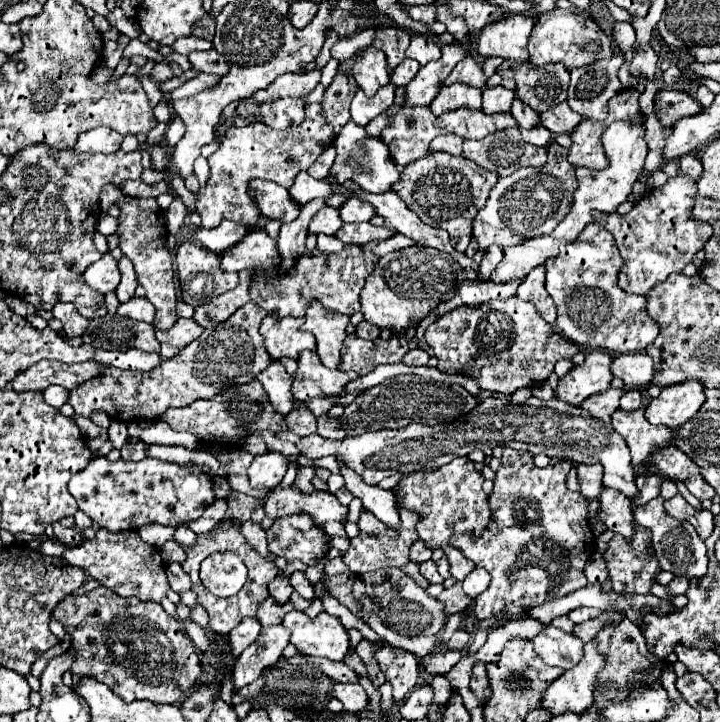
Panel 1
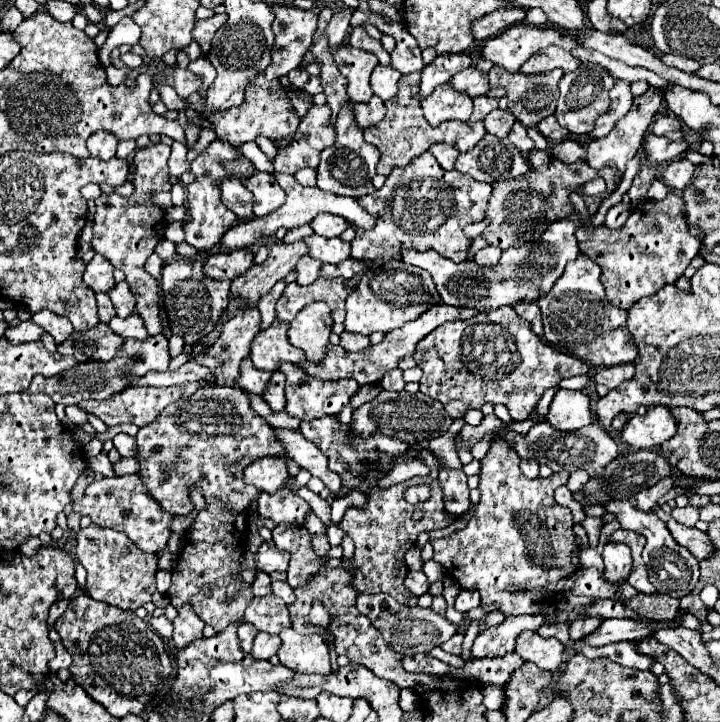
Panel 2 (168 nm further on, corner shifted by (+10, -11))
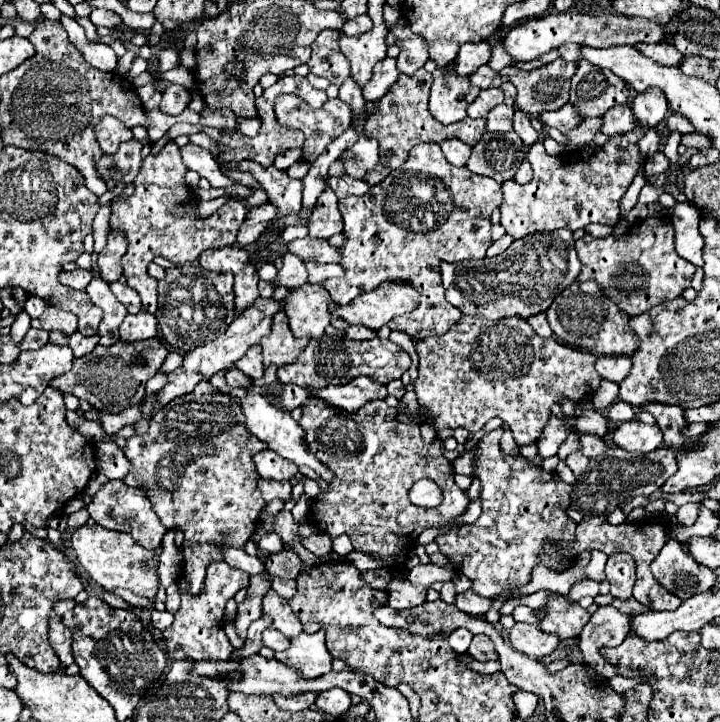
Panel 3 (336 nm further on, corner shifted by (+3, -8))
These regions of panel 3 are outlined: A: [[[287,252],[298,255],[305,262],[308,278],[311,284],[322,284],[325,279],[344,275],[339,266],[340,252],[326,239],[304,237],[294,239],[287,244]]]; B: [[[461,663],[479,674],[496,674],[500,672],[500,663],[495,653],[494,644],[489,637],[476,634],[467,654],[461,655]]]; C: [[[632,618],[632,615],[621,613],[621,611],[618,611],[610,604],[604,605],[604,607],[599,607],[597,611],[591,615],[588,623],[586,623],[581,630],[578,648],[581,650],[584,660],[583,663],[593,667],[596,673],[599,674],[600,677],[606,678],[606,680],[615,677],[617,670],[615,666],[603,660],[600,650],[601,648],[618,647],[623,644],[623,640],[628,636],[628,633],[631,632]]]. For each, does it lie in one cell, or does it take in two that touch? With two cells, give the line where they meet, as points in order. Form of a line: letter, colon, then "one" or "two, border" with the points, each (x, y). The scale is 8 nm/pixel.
A: two, border (304, 261), (321, 263), (337, 263)
B: two, border (467, 655), (481, 662), (497, 659)
C: one

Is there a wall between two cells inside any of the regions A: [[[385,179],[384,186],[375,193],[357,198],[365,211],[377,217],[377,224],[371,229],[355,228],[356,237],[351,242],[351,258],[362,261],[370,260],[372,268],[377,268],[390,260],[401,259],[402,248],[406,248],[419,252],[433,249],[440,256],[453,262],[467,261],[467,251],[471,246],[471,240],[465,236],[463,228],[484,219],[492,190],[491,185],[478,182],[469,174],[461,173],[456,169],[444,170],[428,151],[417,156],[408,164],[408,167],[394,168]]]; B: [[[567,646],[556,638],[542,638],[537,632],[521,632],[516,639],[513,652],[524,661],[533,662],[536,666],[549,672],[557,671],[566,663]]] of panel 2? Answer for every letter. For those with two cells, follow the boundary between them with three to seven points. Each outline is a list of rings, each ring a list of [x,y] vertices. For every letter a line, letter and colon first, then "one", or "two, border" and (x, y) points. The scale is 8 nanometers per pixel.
A: one
B: one

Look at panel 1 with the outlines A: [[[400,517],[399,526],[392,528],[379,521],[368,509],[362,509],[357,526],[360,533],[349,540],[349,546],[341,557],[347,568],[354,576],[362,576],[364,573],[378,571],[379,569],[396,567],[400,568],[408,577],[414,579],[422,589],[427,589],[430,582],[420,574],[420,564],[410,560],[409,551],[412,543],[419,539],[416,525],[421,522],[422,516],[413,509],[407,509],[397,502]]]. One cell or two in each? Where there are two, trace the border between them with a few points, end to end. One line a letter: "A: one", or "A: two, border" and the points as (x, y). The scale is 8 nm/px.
A: one

